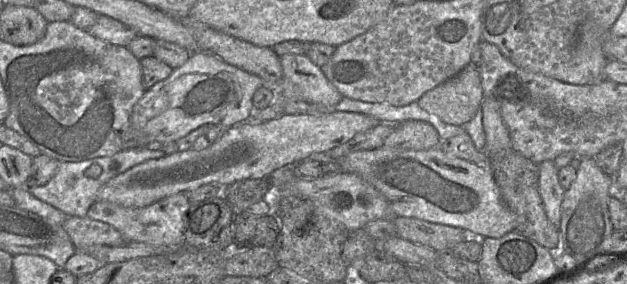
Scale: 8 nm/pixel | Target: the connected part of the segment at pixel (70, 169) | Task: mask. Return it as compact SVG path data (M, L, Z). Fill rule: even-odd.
M133 148L122 150L112 156L96 157L79 162L61 162L55 175L46 184L26 188L36 198L63 211L68 216L86 217L91 205L97 201L99 189L110 179L137 164L165 155L163 150Z

